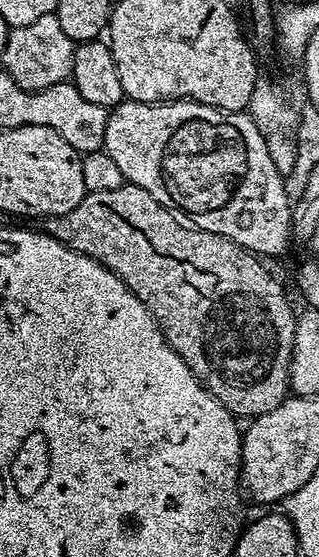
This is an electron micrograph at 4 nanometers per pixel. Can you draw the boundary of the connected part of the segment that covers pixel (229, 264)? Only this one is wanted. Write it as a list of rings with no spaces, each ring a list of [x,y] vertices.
[[[129,183],[116,187],[116,191],[87,193],[84,199],[80,199],[80,203],[76,203],[76,207],[72,207],[72,211],[68,211],[59,217],[45,218],[44,232],[50,237],[55,237],[60,243],[67,245],[72,251],[76,251],[80,255],[88,255],[88,259],[93,261],[99,261],[104,268],[112,271],[112,275],[119,277],[132,291],[132,295],[136,295],[136,299],[140,299],[140,303],[144,303],[144,307],[148,307],[148,311],[156,319],[160,331],[166,337],[167,343],[172,347],[172,351],[176,351],[176,355],[180,355],[180,359],[184,359],[184,363],[190,368],[192,375],[196,375],[199,383],[229,413],[234,414],[235,418],[243,419],[242,417],[246,417],[245,419],[253,419],[259,417],[268,411],[272,411],[278,404],[286,400],[288,390],[290,389],[289,374],[284,371],[282,373],[270,373],[269,361],[270,352],[274,349],[274,333],[280,332],[281,329],[286,329],[286,331],[293,330],[296,320],[296,309],[290,306],[290,301],[286,298],[286,293],[282,290],[281,283],[261,265],[263,262],[243,245],[238,245],[232,239],[221,237],[212,231],[194,228],[193,225],[183,220],[173,208],[156,203],[156,199],[152,199],[152,195],[148,195],[148,191],[144,191],[140,187]]]

